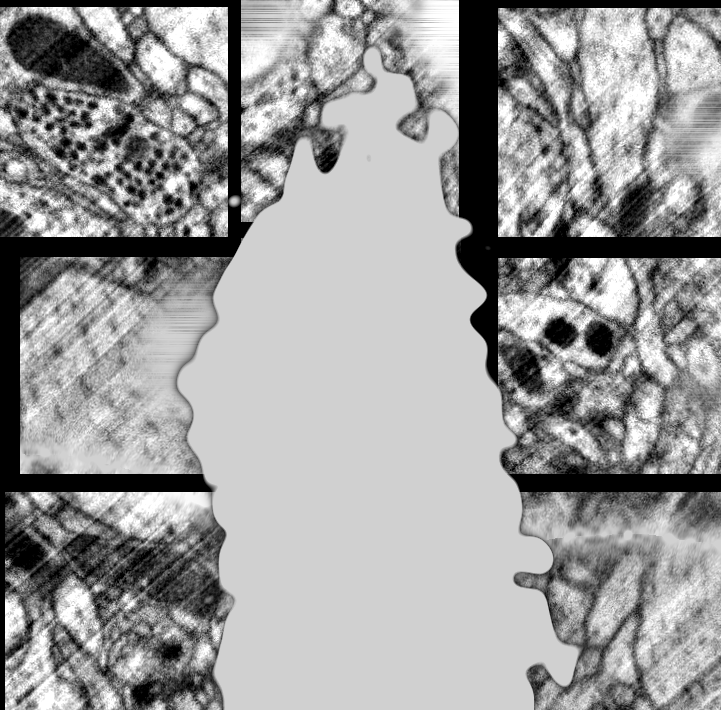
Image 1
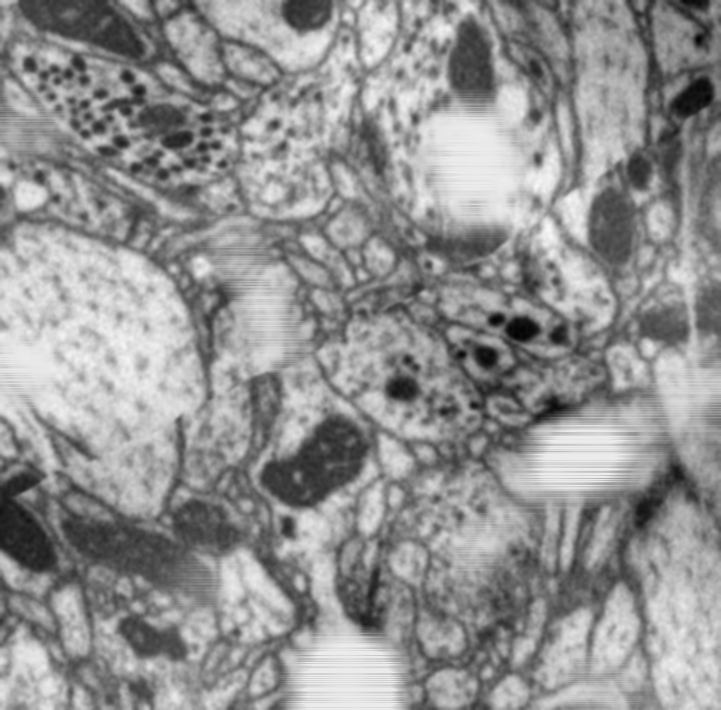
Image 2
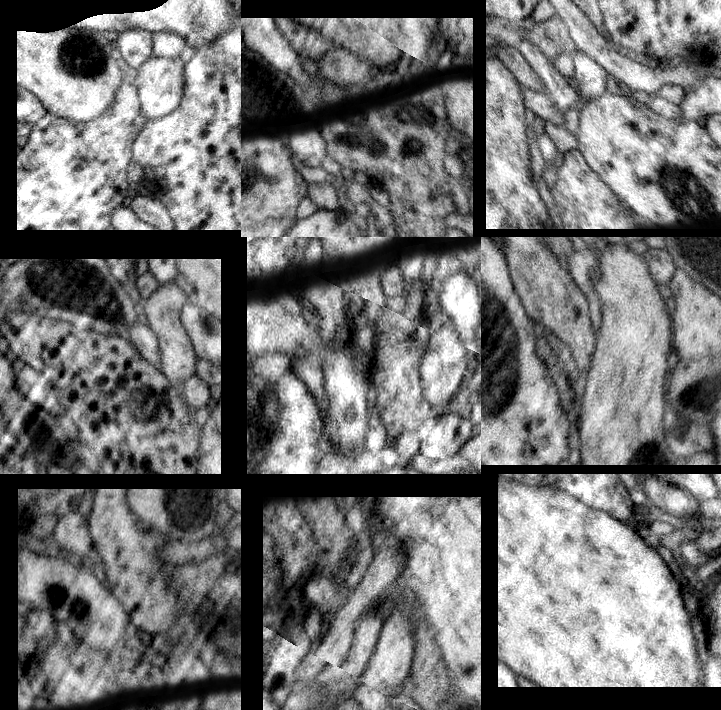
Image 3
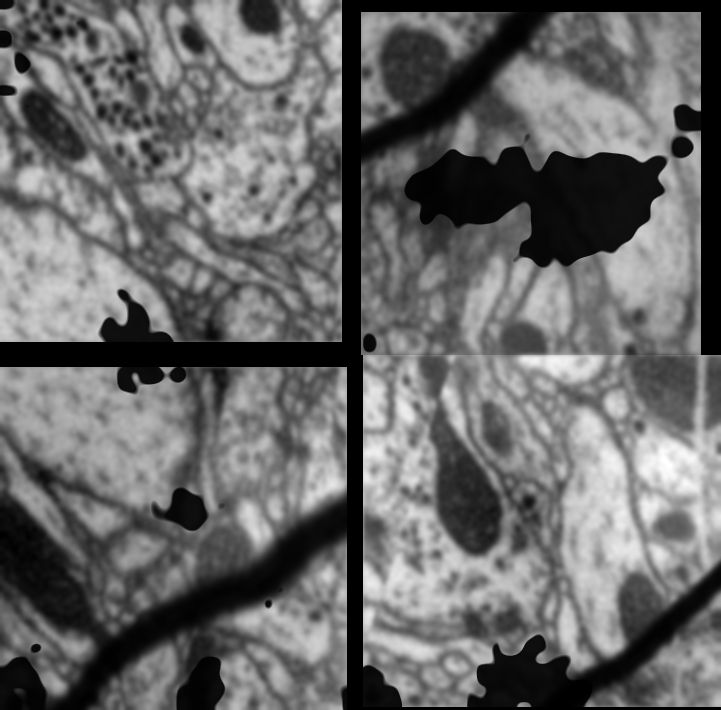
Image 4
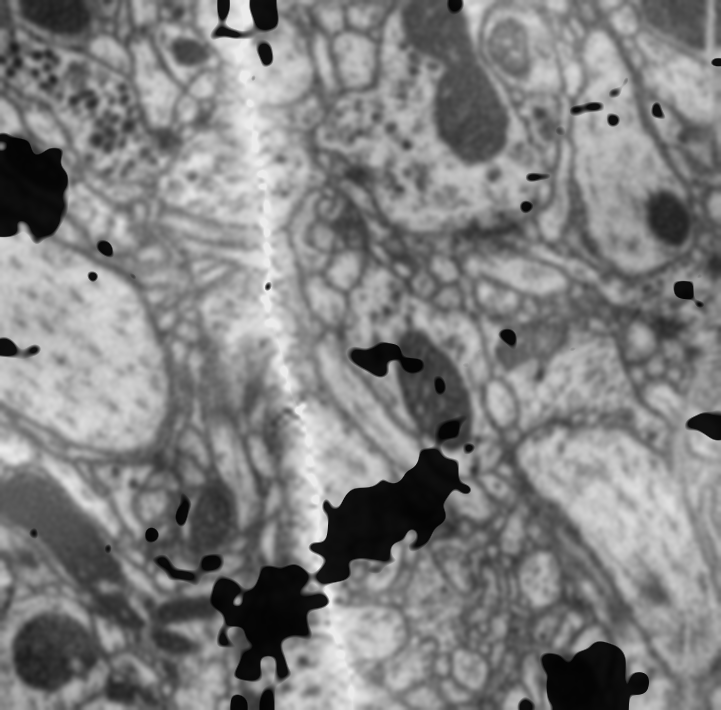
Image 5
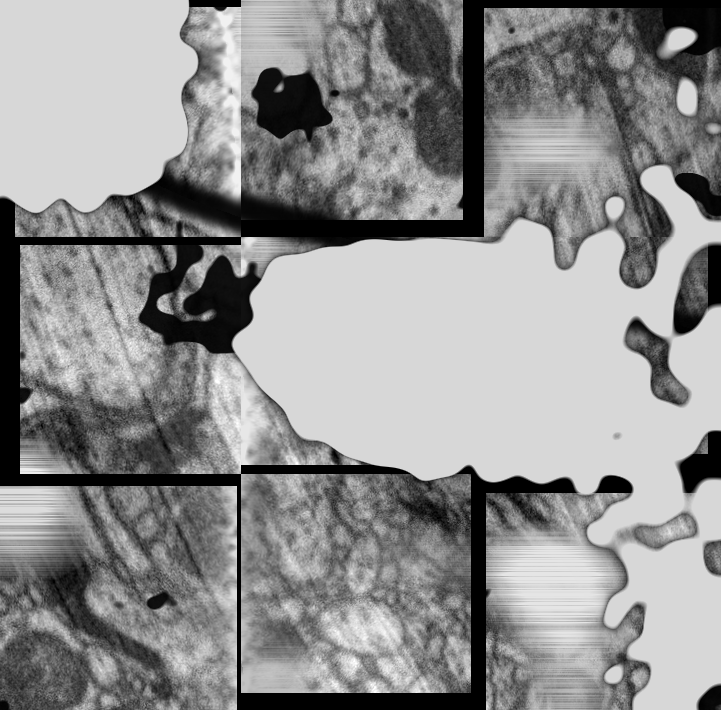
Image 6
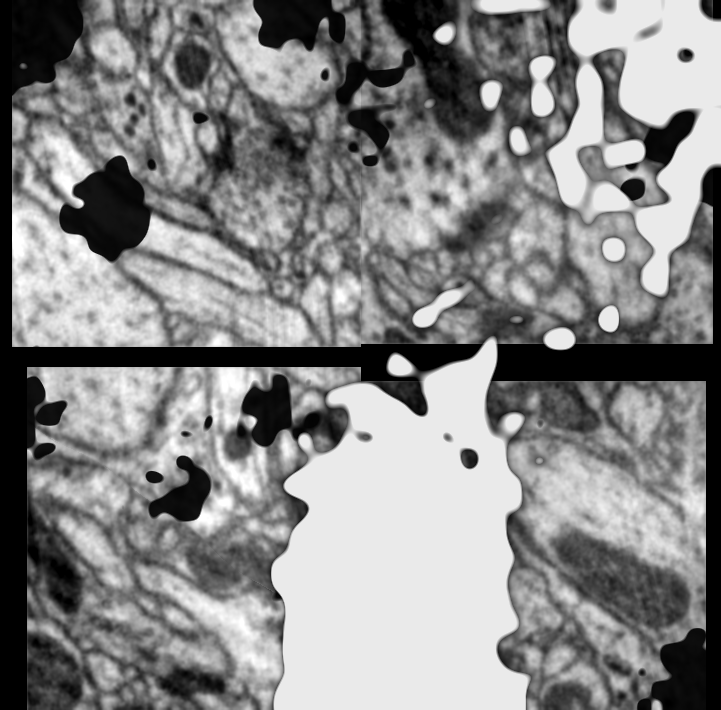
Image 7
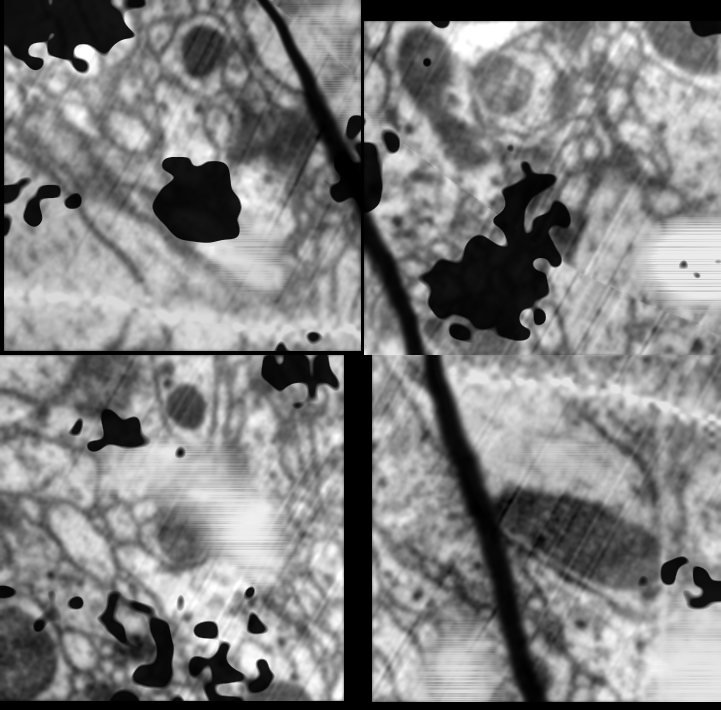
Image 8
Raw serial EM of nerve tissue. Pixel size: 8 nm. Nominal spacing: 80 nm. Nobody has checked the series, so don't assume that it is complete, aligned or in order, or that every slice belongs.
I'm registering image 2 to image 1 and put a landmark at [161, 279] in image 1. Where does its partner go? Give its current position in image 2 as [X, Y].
[148, 234]

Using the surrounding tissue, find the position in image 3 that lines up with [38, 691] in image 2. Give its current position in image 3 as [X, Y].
[271, 188]

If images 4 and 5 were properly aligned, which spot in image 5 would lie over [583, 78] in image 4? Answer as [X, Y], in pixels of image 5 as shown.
[607, 438]

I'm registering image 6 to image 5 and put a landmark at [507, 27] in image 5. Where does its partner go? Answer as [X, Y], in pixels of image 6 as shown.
[507, 70]

